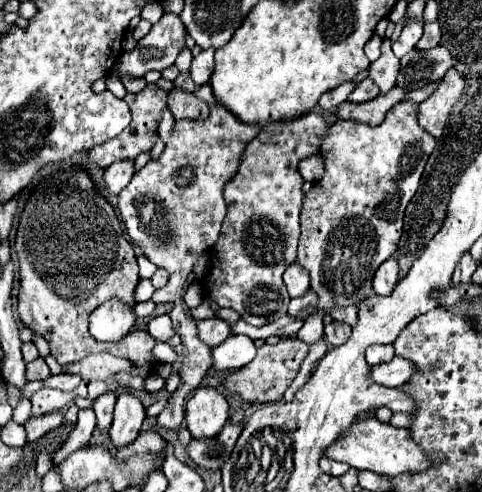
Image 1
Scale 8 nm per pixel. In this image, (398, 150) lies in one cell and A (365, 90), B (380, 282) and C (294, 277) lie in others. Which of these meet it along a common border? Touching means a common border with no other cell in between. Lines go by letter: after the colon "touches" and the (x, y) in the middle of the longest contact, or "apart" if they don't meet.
A: apart
B: touches (375, 272)
C: touches (307, 271)

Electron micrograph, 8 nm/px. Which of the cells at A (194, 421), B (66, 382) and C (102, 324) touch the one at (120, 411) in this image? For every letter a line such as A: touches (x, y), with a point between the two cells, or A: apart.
A: apart
B: apart
C: apart

